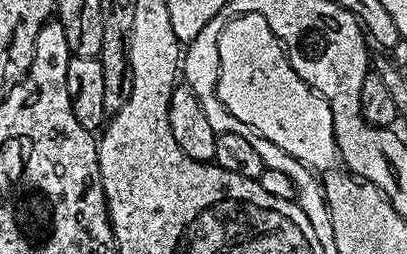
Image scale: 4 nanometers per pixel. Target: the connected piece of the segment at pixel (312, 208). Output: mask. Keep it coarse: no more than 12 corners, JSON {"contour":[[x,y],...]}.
{"contour":[[222,16],[181,57],[182,80],[216,135],[242,135],[264,170],[287,173],[317,237],[333,223],[320,178],[221,103]]}

